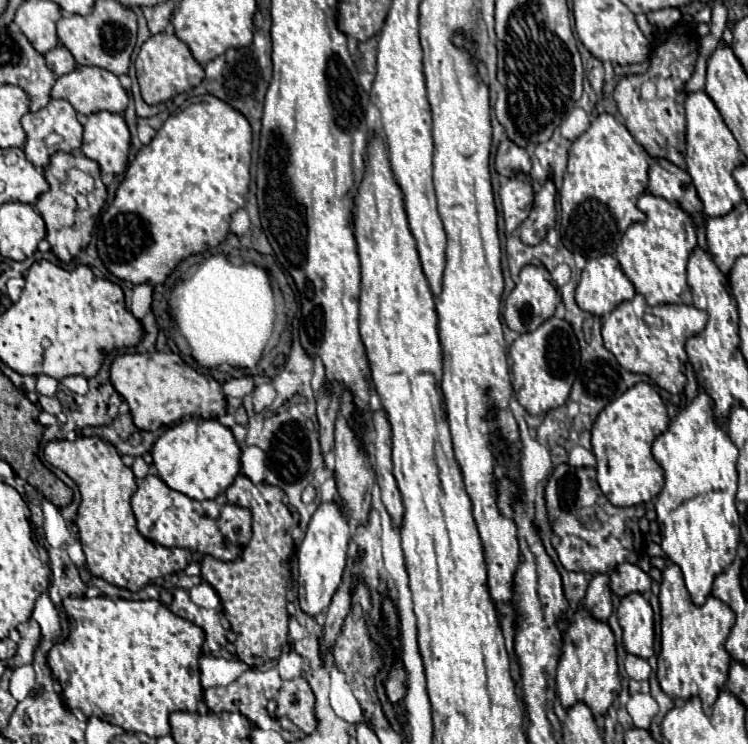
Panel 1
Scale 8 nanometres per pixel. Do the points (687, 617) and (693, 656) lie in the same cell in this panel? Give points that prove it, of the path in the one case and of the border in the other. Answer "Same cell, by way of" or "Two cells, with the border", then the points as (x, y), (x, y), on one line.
Same cell, by way of (687, 640), (695, 655)

